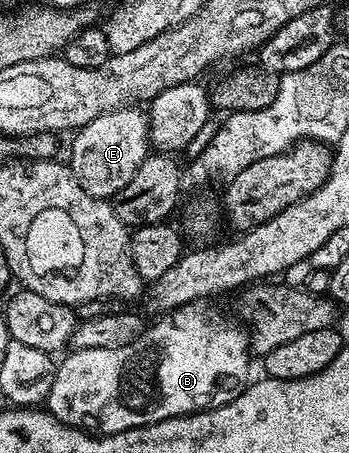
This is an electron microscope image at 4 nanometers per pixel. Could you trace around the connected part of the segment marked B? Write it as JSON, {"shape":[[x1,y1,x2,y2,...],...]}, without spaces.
{"shape":[[188,304,162,313,154,326,146,325,140,336,122,346,87,348,66,353,66,358,57,362,55,380,47,399,49,413,76,430,100,436,150,426,168,418,177,418,180,414,195,414,199,410,229,402,241,393,243,383,250,377,249,336,236,321,208,318,201,306,204,305]]}

